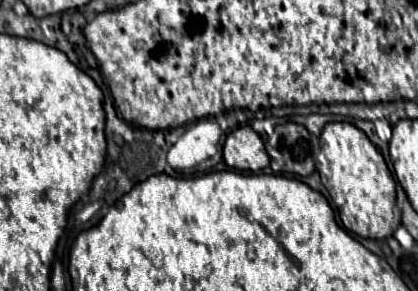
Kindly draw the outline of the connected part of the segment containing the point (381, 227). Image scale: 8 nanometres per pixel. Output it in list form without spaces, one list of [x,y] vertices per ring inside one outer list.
[[[326,123],[320,135],[320,149],[315,154],[315,165],[324,187],[338,207],[344,229],[368,239],[386,239],[400,226],[401,220],[394,216],[396,181],[390,175],[384,157],[364,131],[350,123]]]

